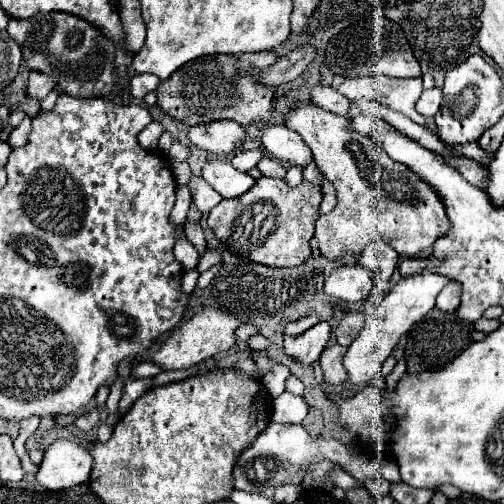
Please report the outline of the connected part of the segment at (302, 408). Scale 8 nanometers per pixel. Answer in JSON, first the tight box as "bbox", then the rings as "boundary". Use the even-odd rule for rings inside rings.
{"bbox":[273,392,309,424],"boundary":[[[283,392],[279,398],[273,400],[273,422],[281,424],[301,424],[309,412],[309,404],[305,396],[295,396],[291,392]]]}

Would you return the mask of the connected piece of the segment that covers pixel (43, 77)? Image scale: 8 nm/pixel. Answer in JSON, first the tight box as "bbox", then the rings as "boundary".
{"bbox":[27,72,55,100],"boundary":[[[31,72],[31,76],[29,76],[29,86],[27,86],[27,92],[29,92],[31,98],[43,100],[53,88],[55,88],[55,82],[53,82],[47,74]]]}

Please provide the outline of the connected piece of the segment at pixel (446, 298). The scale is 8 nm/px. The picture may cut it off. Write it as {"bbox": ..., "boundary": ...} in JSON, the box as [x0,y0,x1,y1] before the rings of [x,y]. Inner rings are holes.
{"bbox":[437,282,461,312],"boundary":[[[449,282],[437,296],[437,308],[447,310],[447,312],[457,310],[459,302],[461,302],[461,284],[457,282]]]}

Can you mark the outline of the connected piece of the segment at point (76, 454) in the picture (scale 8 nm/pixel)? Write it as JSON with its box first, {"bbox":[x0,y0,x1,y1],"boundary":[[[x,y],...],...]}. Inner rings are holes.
{"bbox":[37,440,93,490],"boundary":[[[57,440],[45,450],[37,480],[49,490],[65,490],[85,484],[89,480],[91,468],[93,458],[83,446],[71,440]]]}

